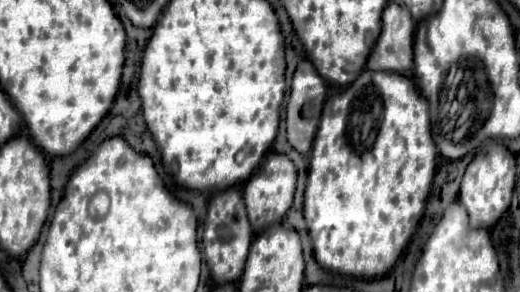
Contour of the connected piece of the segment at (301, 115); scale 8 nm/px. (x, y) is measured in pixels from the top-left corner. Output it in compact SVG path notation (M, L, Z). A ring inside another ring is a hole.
M302 60L294 72L292 78L292 92L290 92L290 100L286 106L286 136L288 136L288 144L300 152L300 154L310 154L316 130L318 130L318 120L322 114L322 104L326 100L326 84L320 78L320 74L316 72L316 68L308 62Z

